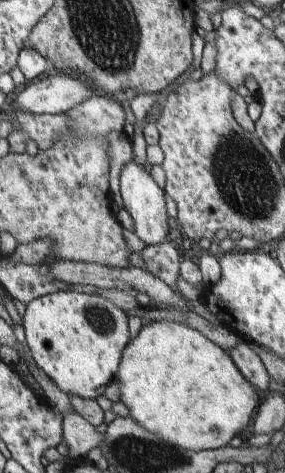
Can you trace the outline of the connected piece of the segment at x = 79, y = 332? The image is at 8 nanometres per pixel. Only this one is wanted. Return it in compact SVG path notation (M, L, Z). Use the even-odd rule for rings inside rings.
M70 290L45 295L27 306L24 328L28 345L39 366L71 396L79 395L85 399L95 400L97 397L105 396L109 385L116 381L123 363L123 355L132 343L129 315L103 295Z

